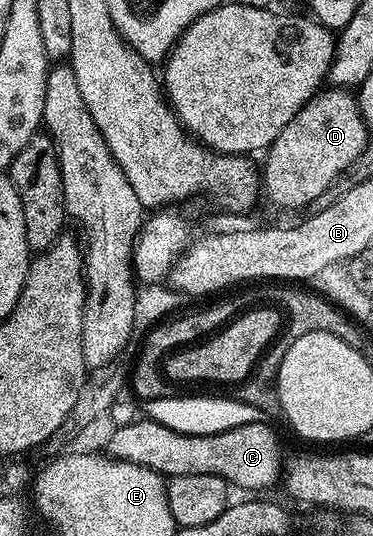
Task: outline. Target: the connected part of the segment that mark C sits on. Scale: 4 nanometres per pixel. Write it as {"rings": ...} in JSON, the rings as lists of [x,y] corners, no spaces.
{"rings":[[[151,418],[139,419],[111,429],[109,457],[152,468],[167,479],[185,474],[215,474],[231,487],[239,486],[242,490],[266,490],[283,477],[284,453],[278,447],[273,428],[266,422],[242,424],[216,435],[184,435]]]}

